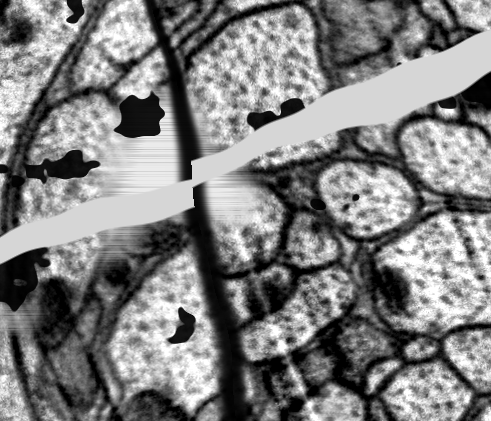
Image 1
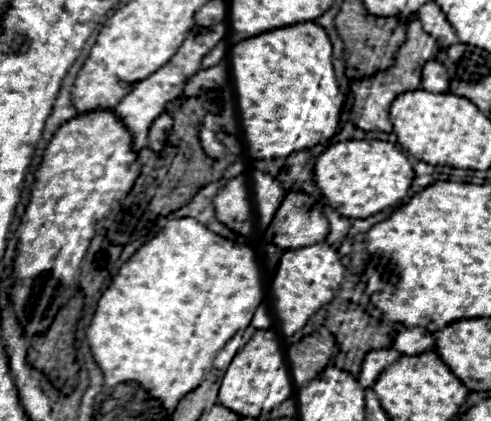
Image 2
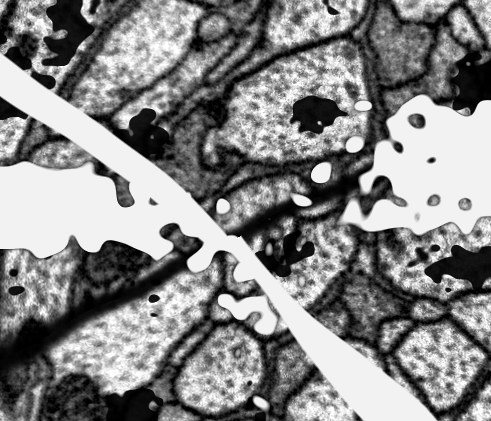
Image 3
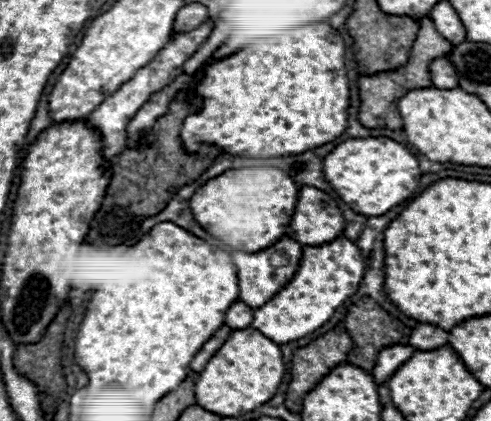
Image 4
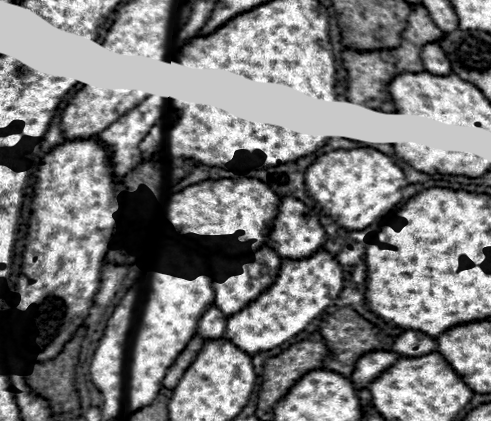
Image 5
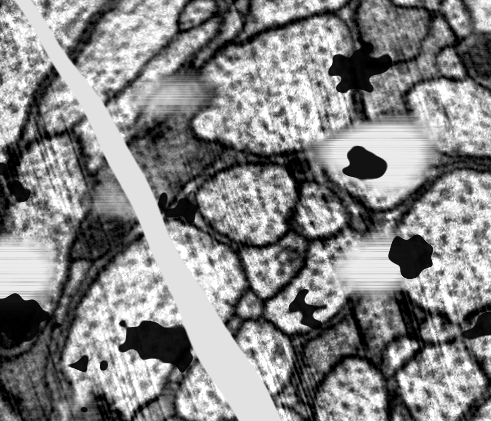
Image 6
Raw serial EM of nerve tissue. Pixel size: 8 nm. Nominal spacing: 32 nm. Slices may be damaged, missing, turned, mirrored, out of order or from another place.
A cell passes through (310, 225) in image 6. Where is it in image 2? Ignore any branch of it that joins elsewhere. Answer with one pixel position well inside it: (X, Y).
(297, 224)

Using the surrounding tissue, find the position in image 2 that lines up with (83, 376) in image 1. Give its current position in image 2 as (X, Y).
(66, 359)

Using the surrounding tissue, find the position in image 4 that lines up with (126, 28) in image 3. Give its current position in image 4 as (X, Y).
(106, 23)

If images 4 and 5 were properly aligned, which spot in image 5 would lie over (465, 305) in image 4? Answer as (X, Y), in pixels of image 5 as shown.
(450, 314)

